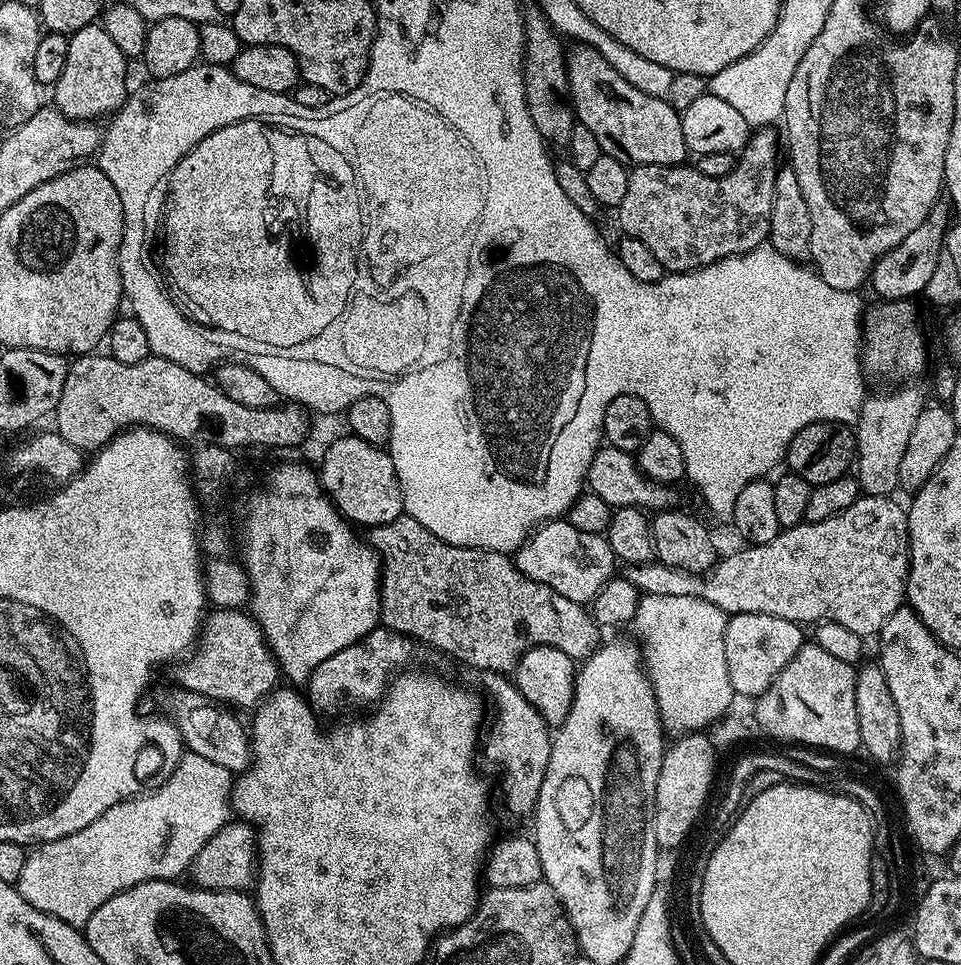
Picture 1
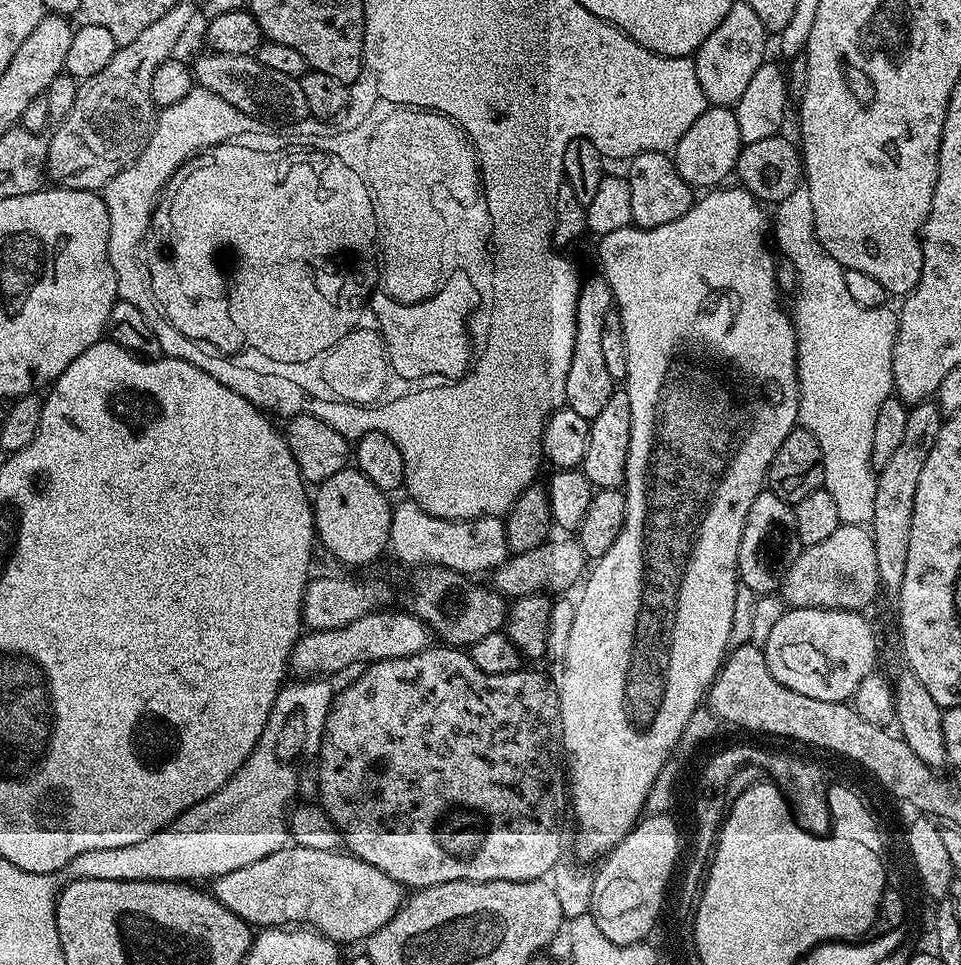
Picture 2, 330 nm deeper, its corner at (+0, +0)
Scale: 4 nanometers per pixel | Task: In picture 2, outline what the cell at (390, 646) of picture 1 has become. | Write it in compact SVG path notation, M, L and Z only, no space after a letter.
M429 646L418 654L410 654L406 658L390 658L389 660L377 660L369 663L363 669L364 672L353 684L348 684L344 689L337 691L332 698L332 705L328 710L328 717L324 722L324 733L320 739L320 769L316 772L316 780L320 783L320 797L318 803L328 817L332 819L332 825L340 831L342 844L351 855L365 860L370 866L382 870L390 878L397 880L412 890L429 888L442 882L458 882L459 880L477 880L486 882L487 880L509 880L510 882L522 882L523 880L538 880L547 877L561 863L560 856L560 811L566 808L566 776L562 771L562 737L560 734L560 694L557 685L548 676L543 676L540 672L507 672L506 674L486 674L474 666L471 655L467 651L456 646Z

